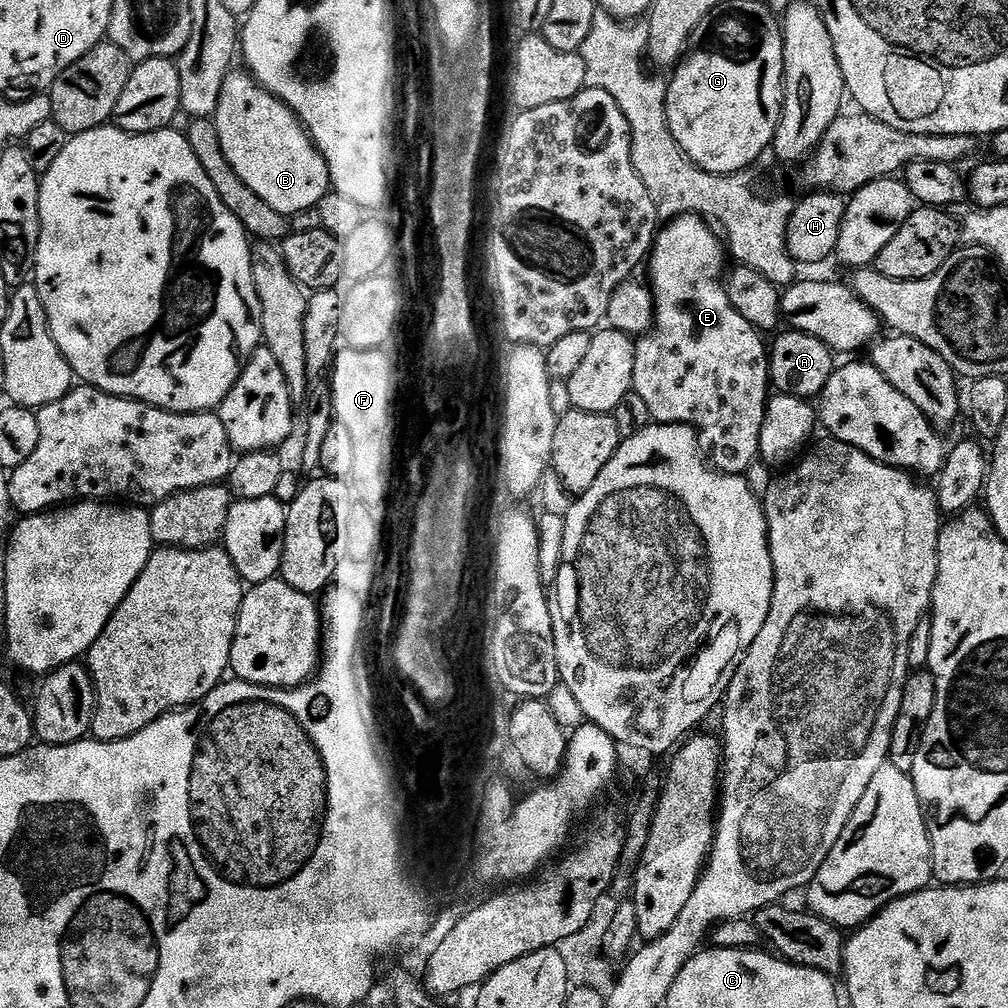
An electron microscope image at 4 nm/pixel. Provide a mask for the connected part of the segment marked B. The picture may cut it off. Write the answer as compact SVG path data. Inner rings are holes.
M225 94L218 98L218 110L214 117L214 127L222 154L226 162L242 178L242 182L260 199L261 205L278 210L289 218L315 209L323 196L330 191L328 167L324 161L324 155L316 149L312 143L312 137L308 135L303 124L283 106L276 108L248 108L244 100L231 100L231 95Z

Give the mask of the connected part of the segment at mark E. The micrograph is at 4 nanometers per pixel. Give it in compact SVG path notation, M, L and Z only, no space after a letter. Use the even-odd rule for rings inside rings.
M675 216L657 231L650 253L655 323L635 341L630 388L646 402L655 423L688 424L696 428L705 441L708 439L728 451L729 473L744 474L752 463L757 463L760 454L764 410L770 399L769 349L766 342L764 346L765 337L730 302L724 281L724 256L725 241L702 216Z

